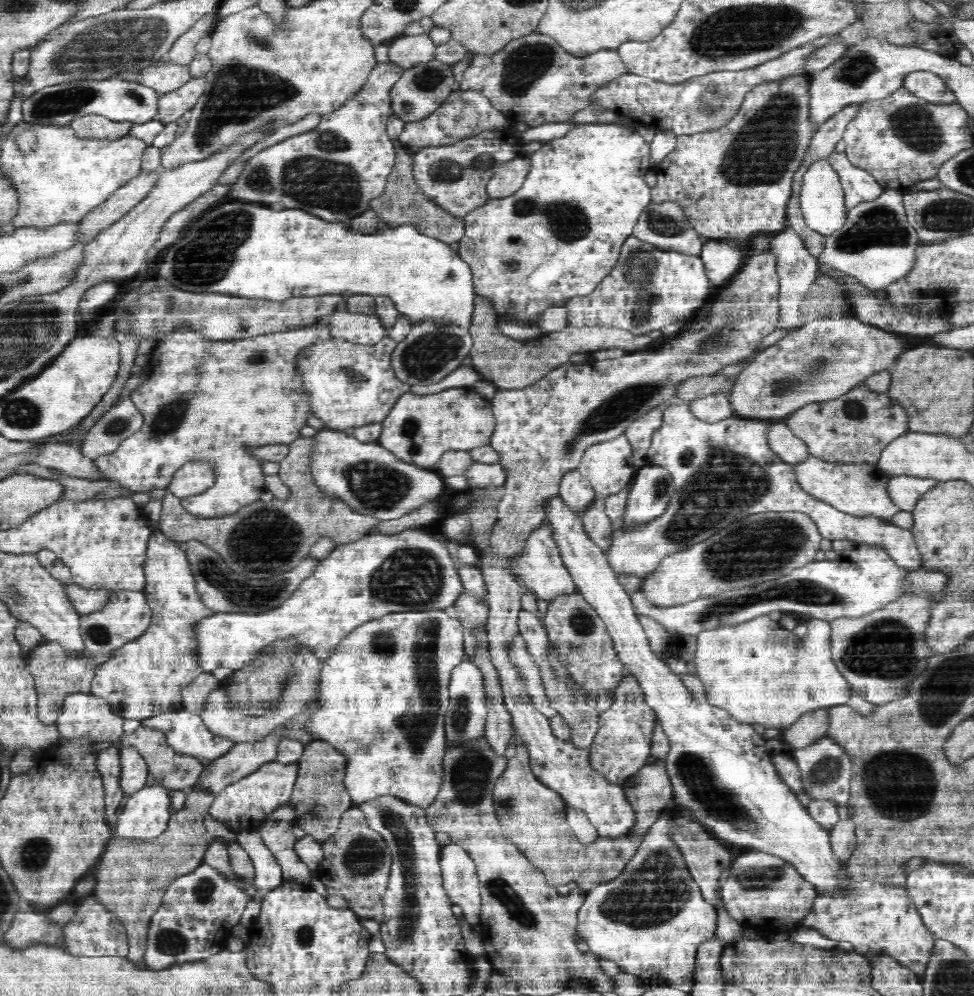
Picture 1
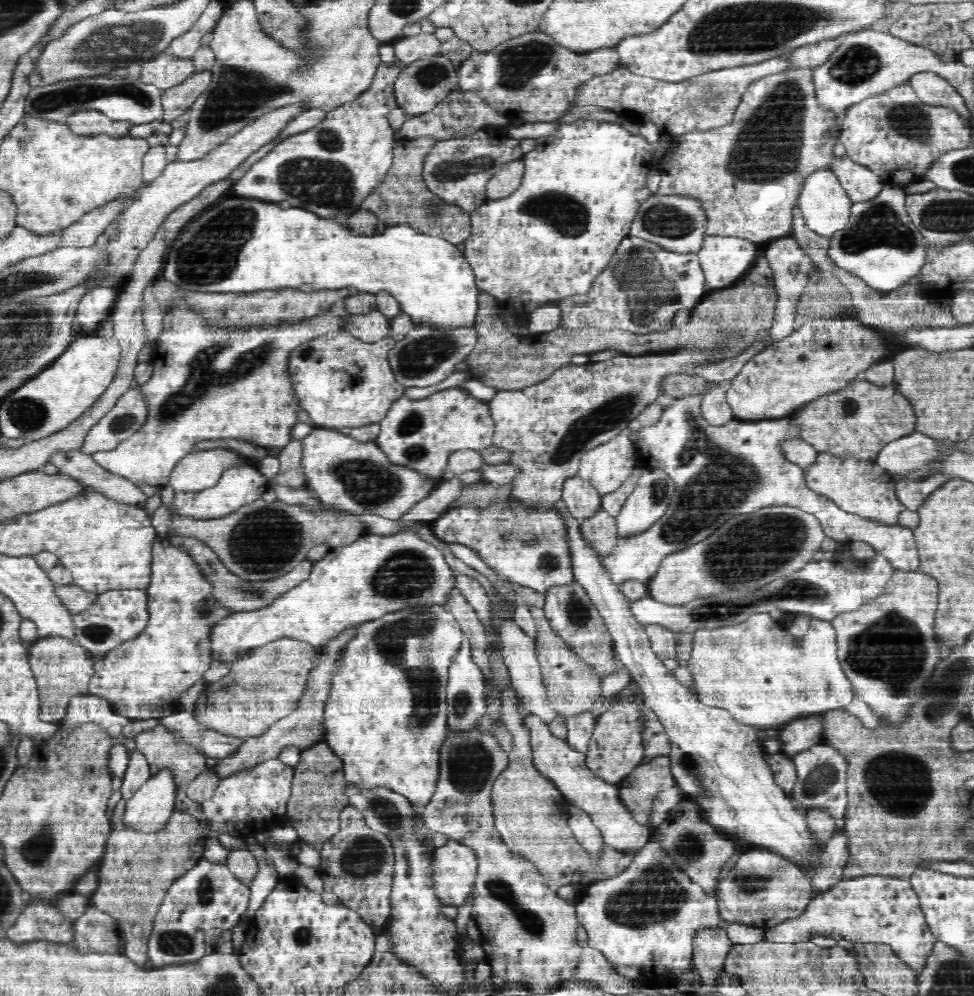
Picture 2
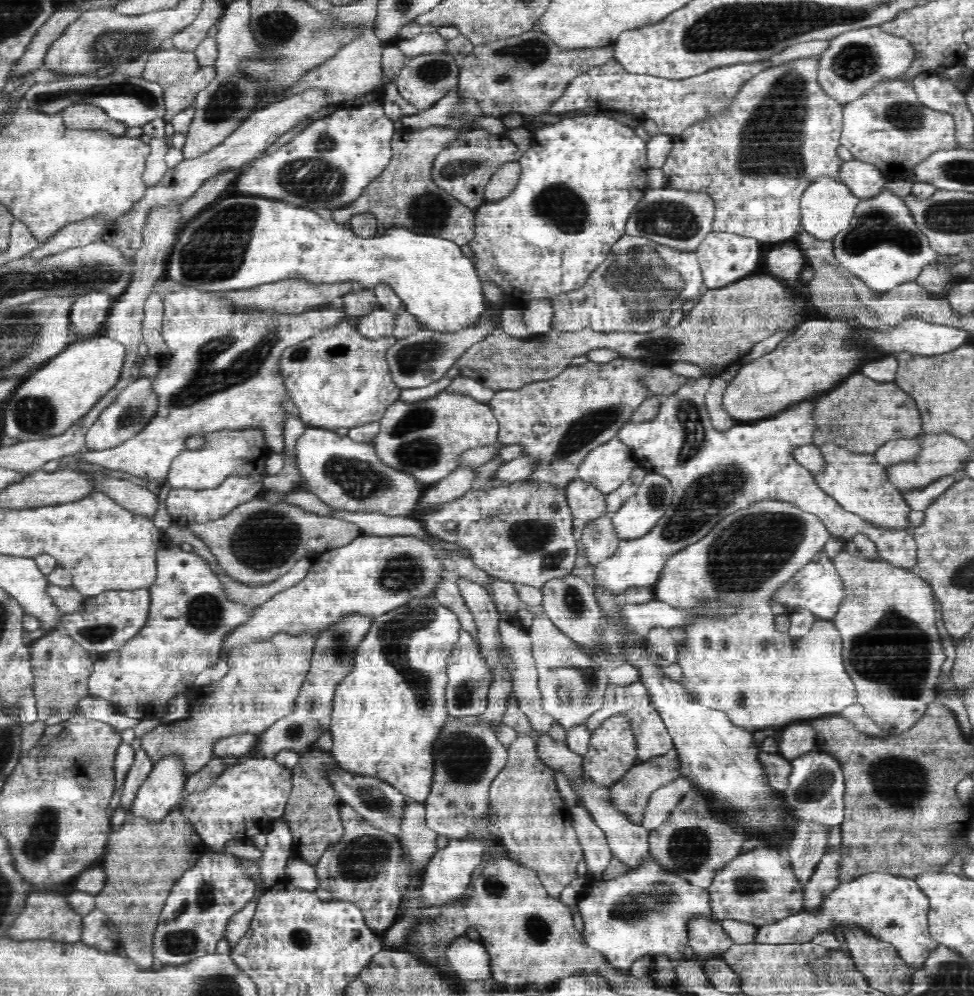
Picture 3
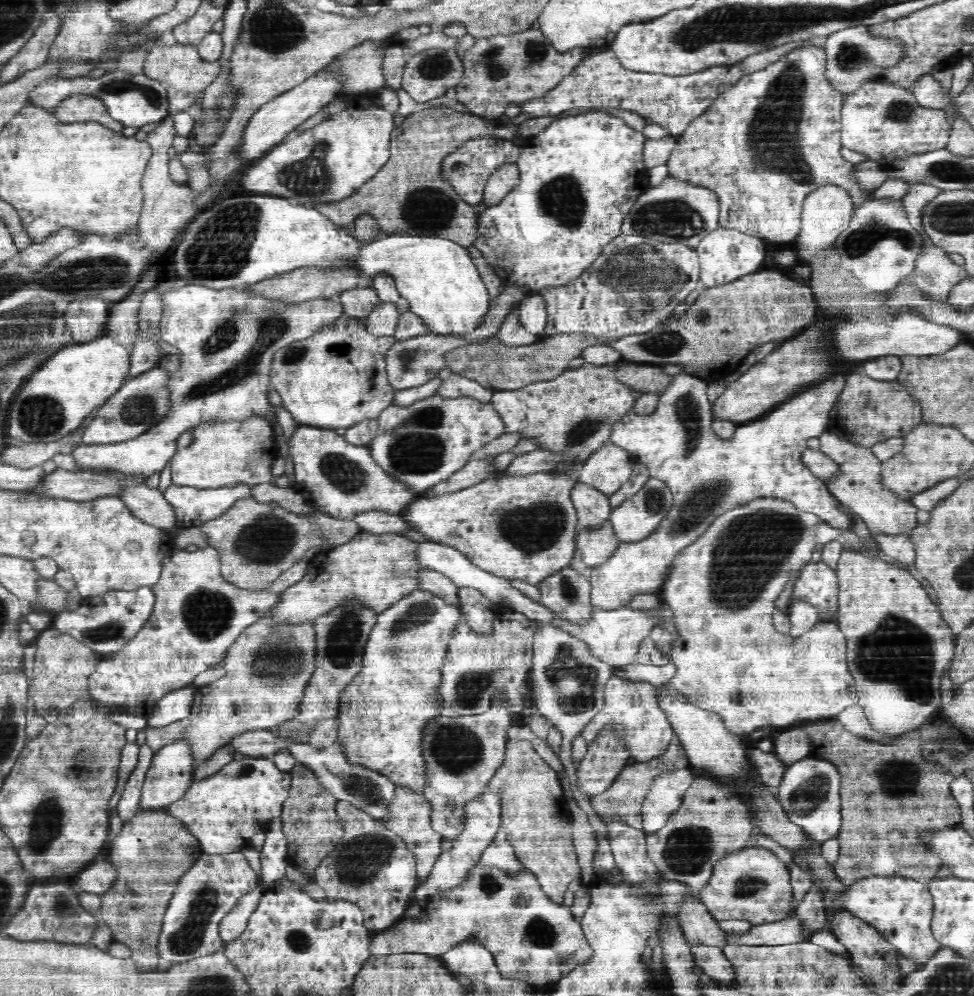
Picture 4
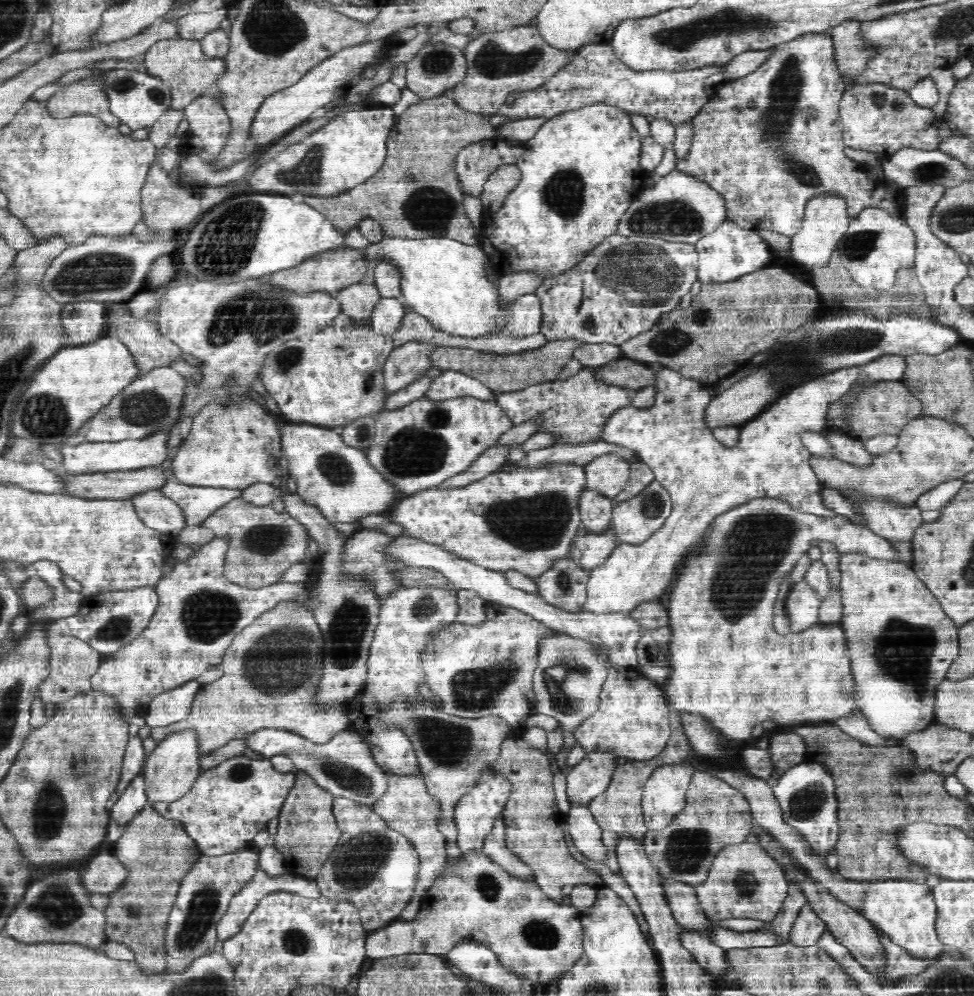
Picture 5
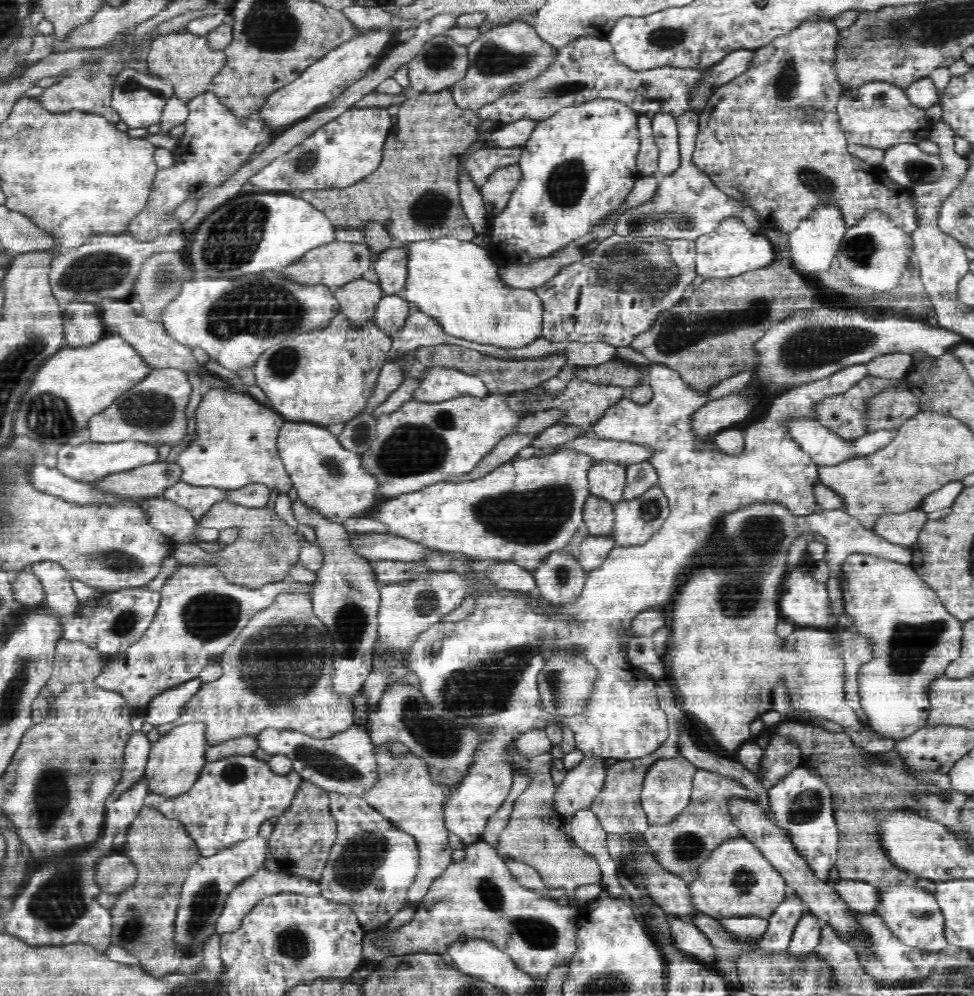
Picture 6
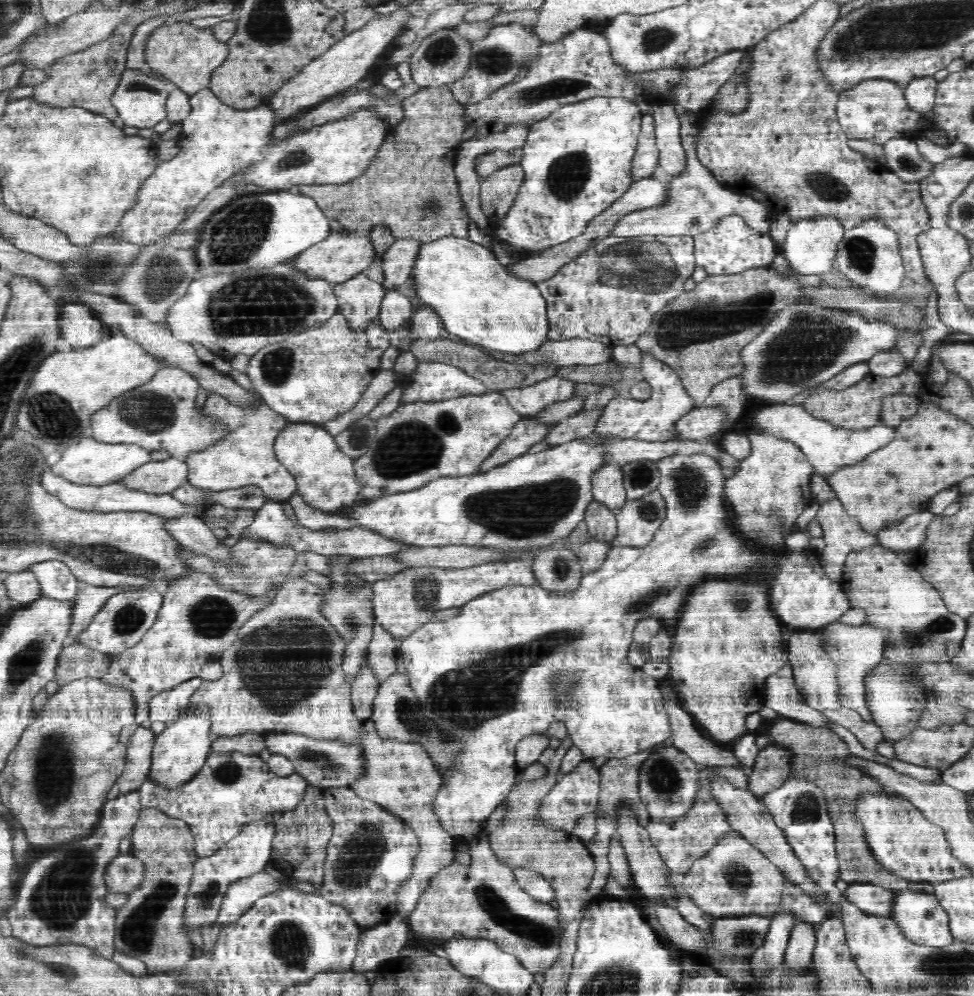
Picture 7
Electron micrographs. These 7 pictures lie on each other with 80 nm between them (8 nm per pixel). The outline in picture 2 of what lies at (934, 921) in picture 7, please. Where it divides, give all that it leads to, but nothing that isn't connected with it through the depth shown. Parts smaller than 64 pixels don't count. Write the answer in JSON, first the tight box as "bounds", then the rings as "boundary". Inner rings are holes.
{"bounds":[764,875,936,971],"boundary":[[[865,875],[830,888],[829,892],[811,900],[800,916],[794,916],[764,929],[764,942],[798,944],[811,941],[814,936],[829,935],[846,941],[885,943],[915,971],[926,964],[936,944],[928,927],[920,896],[914,891],[911,880],[884,875]]]}

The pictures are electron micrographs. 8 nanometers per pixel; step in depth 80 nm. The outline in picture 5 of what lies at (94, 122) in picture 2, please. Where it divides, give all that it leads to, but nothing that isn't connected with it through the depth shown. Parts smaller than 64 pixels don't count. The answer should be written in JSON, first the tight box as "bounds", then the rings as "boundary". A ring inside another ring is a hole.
{"bounds":[46,66,122,127],"boundary":[[[89,66],[92,74],[88,78],[61,84],[46,98],[46,109],[54,117],[70,114],[92,114],[101,118],[106,124],[118,127],[122,122],[109,107],[105,80],[111,70]]]}

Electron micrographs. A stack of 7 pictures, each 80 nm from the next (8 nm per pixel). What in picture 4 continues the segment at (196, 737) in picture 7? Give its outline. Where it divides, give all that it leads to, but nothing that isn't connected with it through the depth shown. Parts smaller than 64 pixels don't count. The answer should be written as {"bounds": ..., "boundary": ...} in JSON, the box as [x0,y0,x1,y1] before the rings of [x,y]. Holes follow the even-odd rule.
{"bounds":[142,736,196,810],"boundary":[[[188,736],[175,737],[168,744],[164,744],[154,752],[150,766],[147,768],[146,780],[142,791],[142,809],[152,808],[161,810],[188,792],[195,782],[196,760],[193,755],[193,745]]]}

